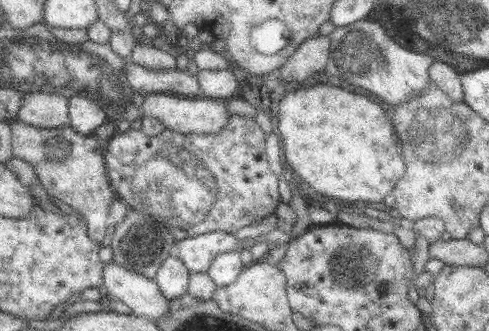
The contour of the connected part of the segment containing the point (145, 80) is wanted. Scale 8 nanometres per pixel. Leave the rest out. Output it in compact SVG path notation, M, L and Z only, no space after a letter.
M128 60L124 71L128 85L143 95L167 93L189 98L201 96L195 74L186 70L175 68L152 71Z

